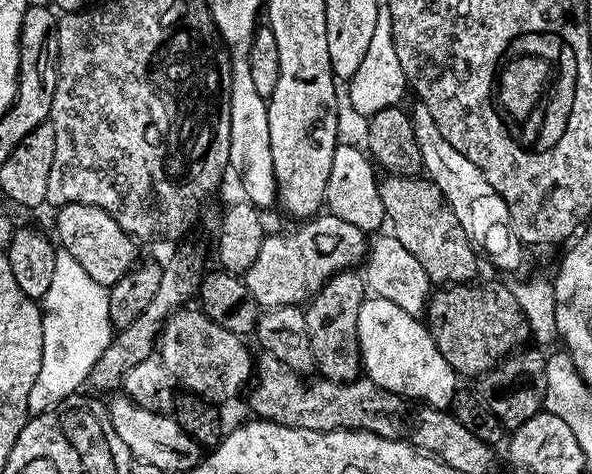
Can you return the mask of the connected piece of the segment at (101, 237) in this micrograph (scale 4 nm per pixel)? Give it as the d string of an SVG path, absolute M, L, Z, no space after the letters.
M62 204L56 212L56 243L67 254L71 254L71 258L75 258L75 262L79 262L79 266L83 266L83 270L87 270L87 274L95 278L95 282L106 286L114 284L138 263L138 241L127 235L119 226L119 222L115 222L111 214L107 214L107 210L90 204Z

